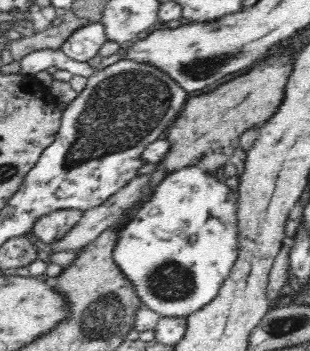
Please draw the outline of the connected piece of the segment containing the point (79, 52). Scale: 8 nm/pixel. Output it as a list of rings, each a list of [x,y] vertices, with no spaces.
[[[89,22],[87,26],[75,30],[62,44],[62,51],[77,62],[87,62],[97,56],[99,49],[106,42],[104,26],[97,22]]]

